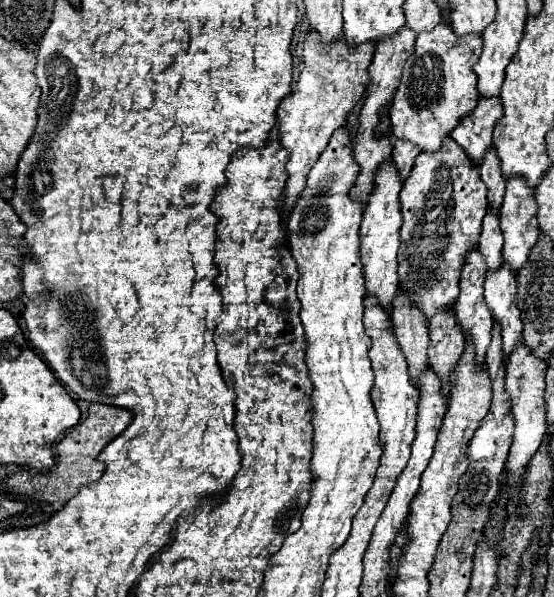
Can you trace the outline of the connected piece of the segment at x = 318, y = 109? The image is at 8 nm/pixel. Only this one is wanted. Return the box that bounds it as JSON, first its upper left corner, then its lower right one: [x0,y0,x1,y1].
[278,29,376,221]

